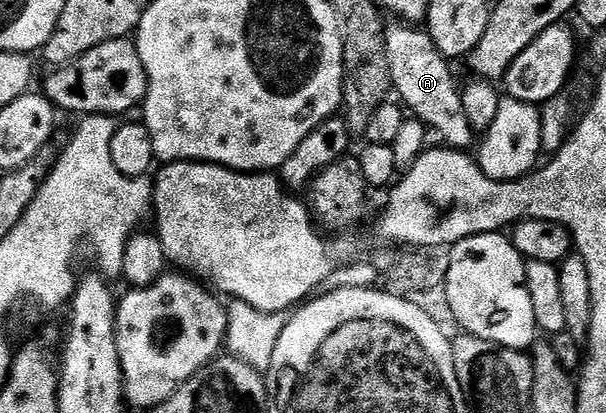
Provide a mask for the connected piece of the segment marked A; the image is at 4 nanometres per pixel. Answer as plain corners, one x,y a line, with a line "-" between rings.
406,23
393,24
385,28
384,39
392,86
398,99
417,120
425,122
427,128
437,129
445,146
469,150
476,133
464,114
461,90
454,81
449,60
436,47
429,32

